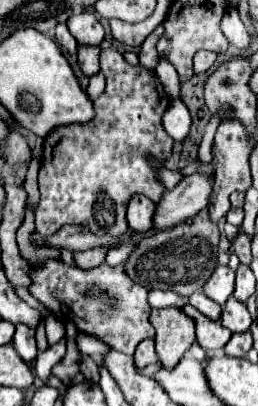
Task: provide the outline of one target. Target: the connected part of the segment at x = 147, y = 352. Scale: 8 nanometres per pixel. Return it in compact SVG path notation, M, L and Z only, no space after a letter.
M144 339L136 347L134 359L136 359L136 367L138 369L142 369L142 367L146 367L150 363L158 363L158 355L156 355L156 349L154 349L154 339Z

